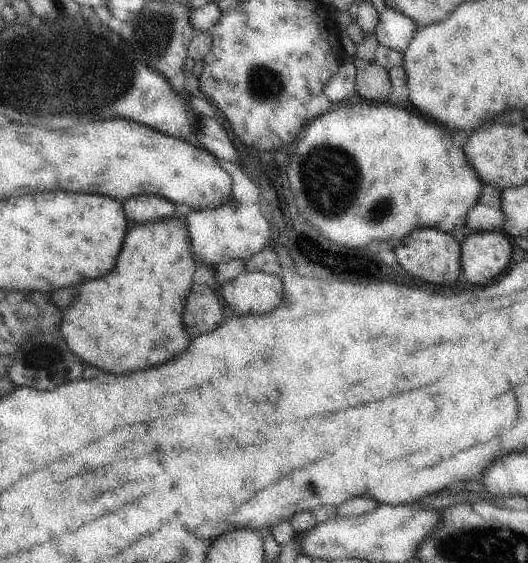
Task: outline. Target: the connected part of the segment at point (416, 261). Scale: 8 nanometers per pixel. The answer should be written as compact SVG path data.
M422 228L408 235L394 249L398 263L414 277L420 277L434 285L456 285L461 271L460 240L443 231Z

